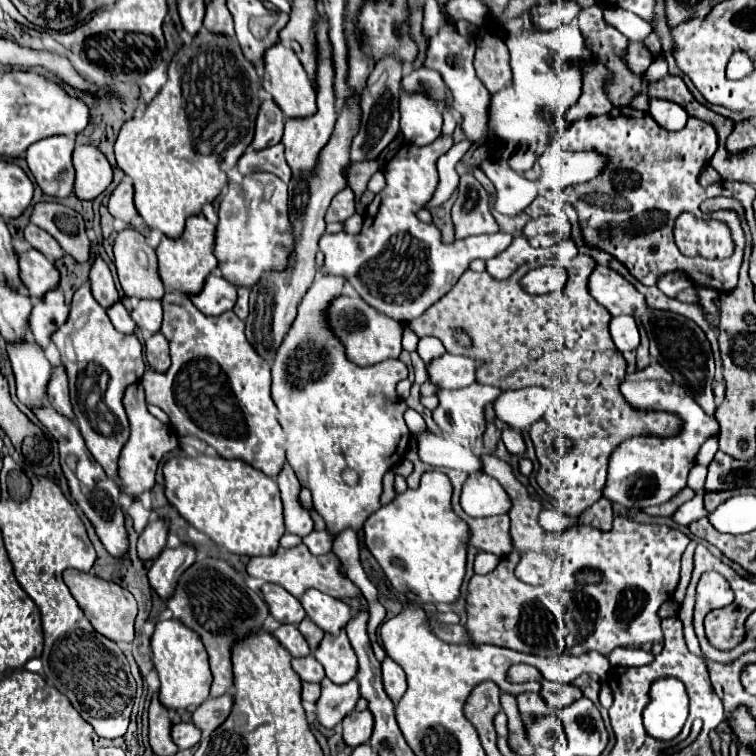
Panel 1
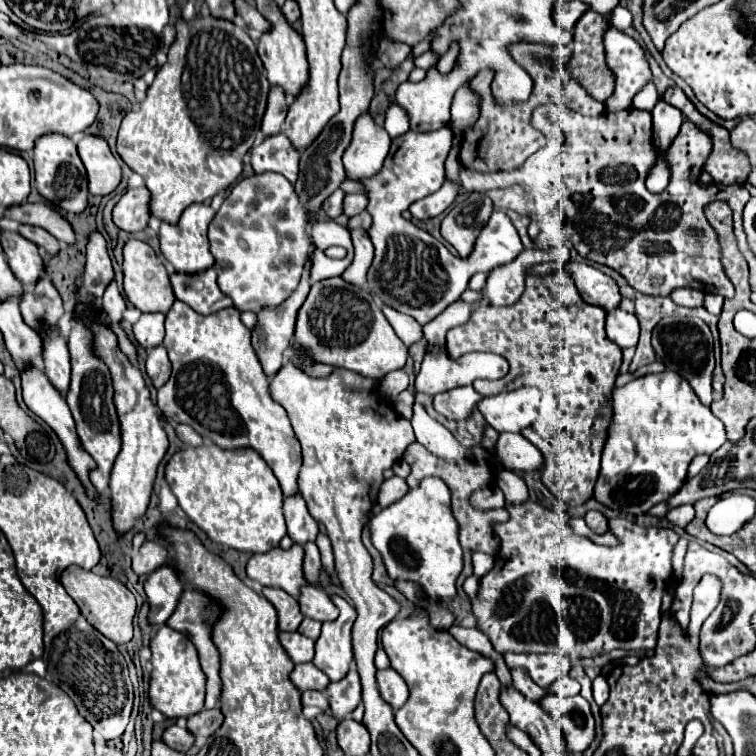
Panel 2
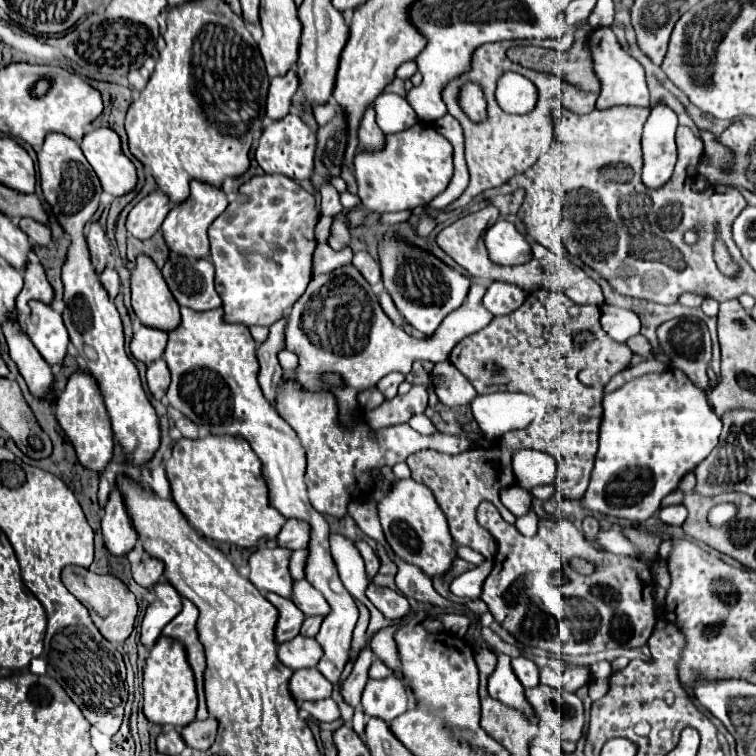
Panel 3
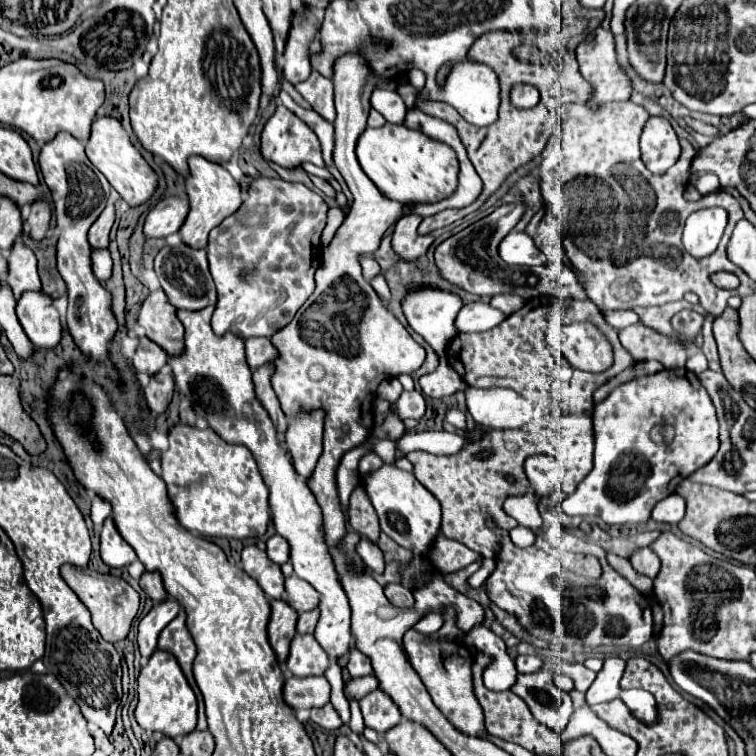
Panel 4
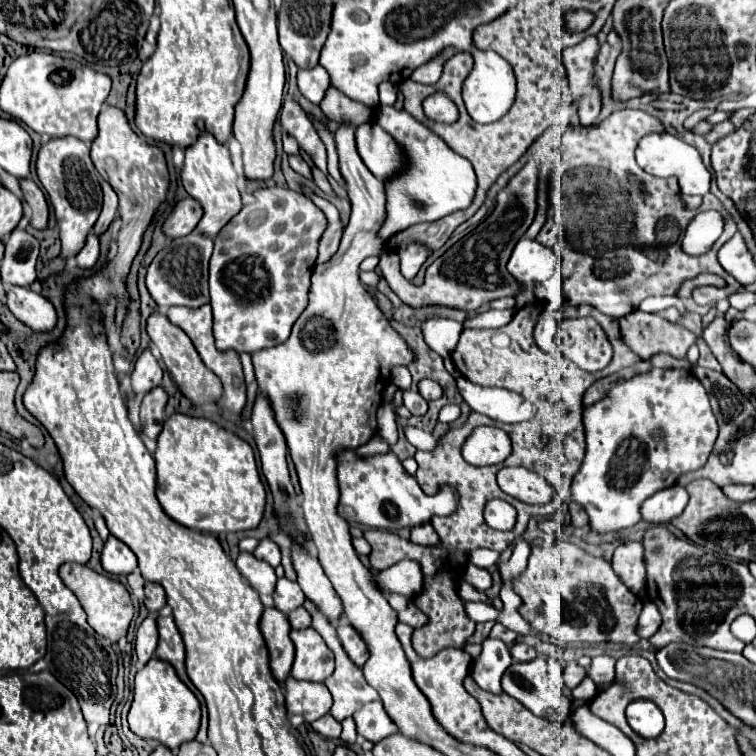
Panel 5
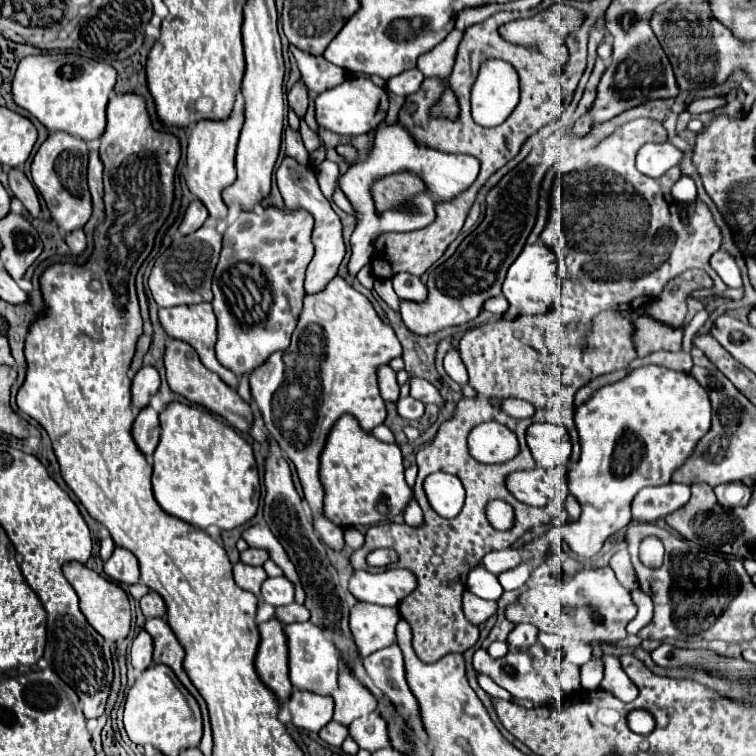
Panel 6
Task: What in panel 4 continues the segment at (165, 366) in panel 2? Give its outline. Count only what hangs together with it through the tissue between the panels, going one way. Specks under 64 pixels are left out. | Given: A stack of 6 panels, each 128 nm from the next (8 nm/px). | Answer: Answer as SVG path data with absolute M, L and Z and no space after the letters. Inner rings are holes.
M164 372L152 374L152 378L144 386L144 396L152 414L158 416L168 408L172 400L172 392L174 392L174 380L170 374L164 374Z

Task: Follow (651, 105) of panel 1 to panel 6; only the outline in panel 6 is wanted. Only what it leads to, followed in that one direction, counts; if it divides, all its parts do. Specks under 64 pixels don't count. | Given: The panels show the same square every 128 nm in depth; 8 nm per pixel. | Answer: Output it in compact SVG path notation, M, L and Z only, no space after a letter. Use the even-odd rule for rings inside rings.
M650 142L638 150L636 168L638 168L638 172L642 172L646 176L660 178L672 166L680 166L682 158L684 158L684 152L680 148L676 148L674 144ZM682 174L682 178L672 188L672 198L676 202L692 202L692 200L696 200L696 194L698 194L696 182L686 174Z

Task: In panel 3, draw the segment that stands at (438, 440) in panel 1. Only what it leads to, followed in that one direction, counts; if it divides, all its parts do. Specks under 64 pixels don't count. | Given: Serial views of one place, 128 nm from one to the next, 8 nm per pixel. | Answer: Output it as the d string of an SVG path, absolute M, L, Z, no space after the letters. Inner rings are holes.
M416 414L416 416L412 416L412 420L408 422L416 432L420 432L420 434L426 434L426 436L432 436L432 434L436 434L438 430L436 430L436 426L432 424L432 420L426 416L426 414Z

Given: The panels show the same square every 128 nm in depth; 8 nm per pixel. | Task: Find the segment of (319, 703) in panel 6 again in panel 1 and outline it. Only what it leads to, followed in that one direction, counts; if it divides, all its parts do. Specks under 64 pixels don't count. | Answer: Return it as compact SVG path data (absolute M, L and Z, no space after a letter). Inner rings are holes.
M312 654L304 658L292 658L292 668L304 682L320 682L324 678L324 668Z

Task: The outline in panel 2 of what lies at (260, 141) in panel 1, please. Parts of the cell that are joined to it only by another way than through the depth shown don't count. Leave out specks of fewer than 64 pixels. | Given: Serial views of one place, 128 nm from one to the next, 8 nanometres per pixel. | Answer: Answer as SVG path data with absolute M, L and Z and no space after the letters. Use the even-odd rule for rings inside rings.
M272 88L268 94L268 106L262 118L262 132L264 136L274 136L282 130L284 118L288 112L288 98L280 88Z

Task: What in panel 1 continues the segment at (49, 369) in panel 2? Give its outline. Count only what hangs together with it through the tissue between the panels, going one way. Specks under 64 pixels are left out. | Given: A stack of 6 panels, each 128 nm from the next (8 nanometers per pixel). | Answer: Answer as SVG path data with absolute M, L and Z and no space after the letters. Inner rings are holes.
M56 366L54 378L48 384L48 402L52 404L52 408L56 408L56 412L60 412L62 416L76 422L72 404L68 398L68 378L66 378L66 370L62 366Z

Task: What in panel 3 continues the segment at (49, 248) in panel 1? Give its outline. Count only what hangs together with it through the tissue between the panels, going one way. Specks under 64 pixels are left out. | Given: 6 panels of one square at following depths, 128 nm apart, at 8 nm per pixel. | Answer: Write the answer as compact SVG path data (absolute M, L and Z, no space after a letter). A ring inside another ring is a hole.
M22 218L18 222L20 230L26 232L30 236L30 240L36 244L36 246L48 246L52 242L52 234L50 234L50 228L46 228L44 224L32 220L32 218Z

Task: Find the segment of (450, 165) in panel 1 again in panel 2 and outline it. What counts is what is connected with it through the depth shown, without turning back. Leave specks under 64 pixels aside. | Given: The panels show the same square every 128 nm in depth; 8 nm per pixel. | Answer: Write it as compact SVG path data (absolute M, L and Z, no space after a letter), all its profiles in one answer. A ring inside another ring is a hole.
M446 178L440 190L436 190L434 194L430 194L430 196L426 196L426 198L422 198L410 206L412 216L420 218L420 220L438 216L440 212L444 212L454 202L454 198L458 196L458 190L460 190L460 186Z

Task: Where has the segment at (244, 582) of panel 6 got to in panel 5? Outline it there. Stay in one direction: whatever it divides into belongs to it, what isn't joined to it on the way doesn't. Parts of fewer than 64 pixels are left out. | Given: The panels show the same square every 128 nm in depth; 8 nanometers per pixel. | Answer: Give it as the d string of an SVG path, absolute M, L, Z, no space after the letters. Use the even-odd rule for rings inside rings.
M240 552L236 566L260 596L264 596L264 598L272 596L274 586L276 586L276 574L270 564L256 560L254 554L250 554L250 552Z

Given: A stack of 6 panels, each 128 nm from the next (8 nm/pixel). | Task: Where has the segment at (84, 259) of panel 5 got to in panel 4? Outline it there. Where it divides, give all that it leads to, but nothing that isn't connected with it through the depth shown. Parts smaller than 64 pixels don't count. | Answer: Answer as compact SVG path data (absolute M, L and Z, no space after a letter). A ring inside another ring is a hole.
M92 250L92 270L100 282L110 280L112 276L112 258L108 250Z

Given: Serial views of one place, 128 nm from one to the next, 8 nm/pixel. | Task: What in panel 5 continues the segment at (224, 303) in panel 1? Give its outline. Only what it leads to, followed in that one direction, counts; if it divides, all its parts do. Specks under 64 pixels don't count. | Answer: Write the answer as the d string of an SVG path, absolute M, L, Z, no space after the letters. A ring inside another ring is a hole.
M190 232L188 236L170 240L168 246L164 246L156 258L152 260L148 274L146 274L146 286L156 300L160 308L170 306L188 306L188 308L200 308L202 304L210 302L208 294L208 260L212 256L214 242L200 232Z

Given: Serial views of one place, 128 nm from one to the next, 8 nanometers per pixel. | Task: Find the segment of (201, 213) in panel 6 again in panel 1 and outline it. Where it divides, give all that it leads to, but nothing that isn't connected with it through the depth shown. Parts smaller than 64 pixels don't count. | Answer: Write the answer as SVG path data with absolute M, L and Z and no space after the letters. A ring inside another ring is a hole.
M122 180L114 188L108 208L110 208L110 214L114 218L120 218L126 224L130 224L130 220L138 214L136 208L134 208L134 186L132 186L130 180Z

